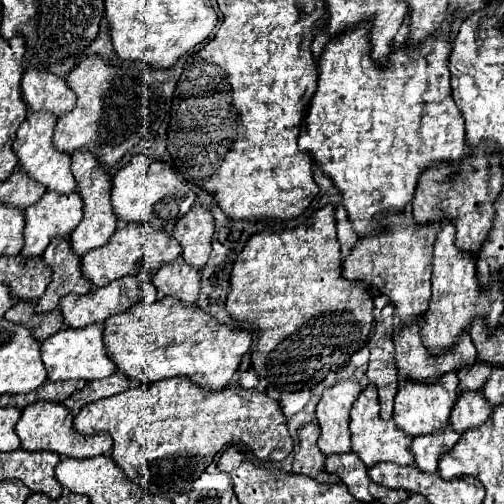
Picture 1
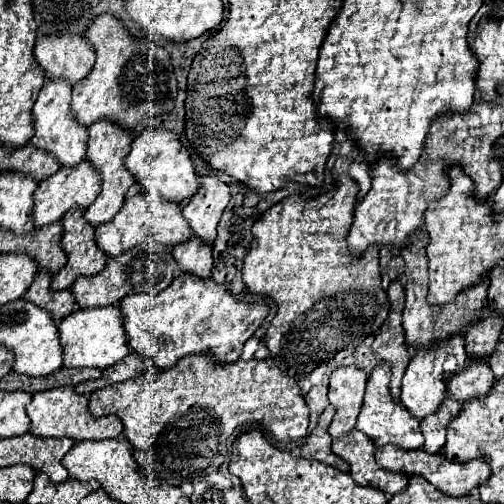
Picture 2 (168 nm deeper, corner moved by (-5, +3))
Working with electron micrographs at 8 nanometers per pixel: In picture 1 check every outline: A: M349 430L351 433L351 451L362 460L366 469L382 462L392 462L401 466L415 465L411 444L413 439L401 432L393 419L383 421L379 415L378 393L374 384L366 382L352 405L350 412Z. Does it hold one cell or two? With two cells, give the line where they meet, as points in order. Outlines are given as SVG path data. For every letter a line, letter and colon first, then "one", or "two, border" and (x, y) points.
A: one

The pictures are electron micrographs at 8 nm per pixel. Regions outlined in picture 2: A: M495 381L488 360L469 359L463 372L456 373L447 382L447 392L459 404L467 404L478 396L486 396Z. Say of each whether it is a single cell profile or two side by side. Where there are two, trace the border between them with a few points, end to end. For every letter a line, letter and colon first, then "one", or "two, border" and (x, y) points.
A: one

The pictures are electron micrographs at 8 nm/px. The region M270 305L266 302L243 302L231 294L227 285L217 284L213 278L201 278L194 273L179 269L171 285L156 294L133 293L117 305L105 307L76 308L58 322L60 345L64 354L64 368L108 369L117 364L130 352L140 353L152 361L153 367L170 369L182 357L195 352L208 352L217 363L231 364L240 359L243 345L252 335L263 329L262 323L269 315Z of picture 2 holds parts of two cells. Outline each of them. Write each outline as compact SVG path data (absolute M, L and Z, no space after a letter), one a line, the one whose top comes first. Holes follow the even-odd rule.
M179 269L171 285L156 294L133 293L119 302L124 316L124 328L132 352L140 353L152 361L153 367L170 369L182 357L195 352L208 352L217 363L231 364L240 359L243 345L252 335L263 329L262 323L269 315L270 305L266 302L243 302L231 294L227 285L217 284L213 278L201 278L194 273Z
M118 304L88 309L77 307L57 324L64 354L64 368L108 369L132 352L125 334L124 316Z

